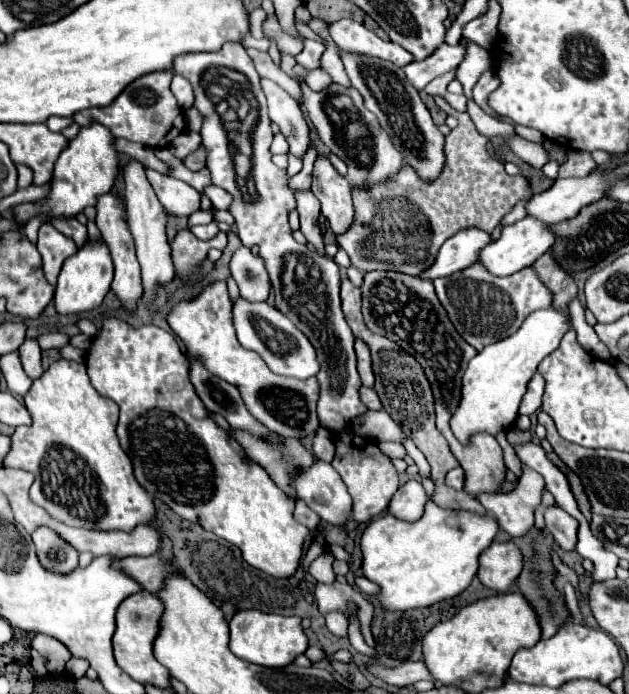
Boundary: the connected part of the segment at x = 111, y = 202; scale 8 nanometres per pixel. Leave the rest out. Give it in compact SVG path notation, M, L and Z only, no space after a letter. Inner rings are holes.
M106 194L100 196L98 204L96 204L96 226L100 228L102 240L110 250L112 262L114 262L114 280L112 280L112 292L116 294L116 298L120 300L120 304L124 306L126 312L134 312L138 308L138 300L142 296L142 284L140 284L140 264L136 260L136 252L134 252L134 240L132 234L128 230L128 224L124 222L126 210L122 206L122 200Z

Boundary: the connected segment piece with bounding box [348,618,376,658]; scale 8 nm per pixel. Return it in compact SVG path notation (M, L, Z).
M353 618L348 625L348 639L351 646L357 652L370 658L376 658L376 653L374 652L374 649L365 643L360 632L359 622L356 618Z

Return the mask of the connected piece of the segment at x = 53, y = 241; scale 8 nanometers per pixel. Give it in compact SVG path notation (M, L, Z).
M44 222L38 232L38 246L36 248L42 256L44 278L48 280L48 284L56 286L56 278L62 270L64 260L74 256L78 252L78 246L74 244L74 240L70 240L68 236L62 236L62 232L54 230L48 222Z

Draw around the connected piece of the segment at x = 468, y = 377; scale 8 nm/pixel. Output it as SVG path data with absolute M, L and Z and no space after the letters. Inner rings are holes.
M554 308L532 312L518 332L512 336L494 342L486 346L482 352L478 352L464 376L462 376L462 398L460 404L450 418L452 434L460 440L460 444L468 444L474 434L492 434L510 428L518 418L518 406L522 402L522 396L526 394L526 386L530 378L536 374L538 364L558 348L560 338L570 328L570 316L562 314Z

